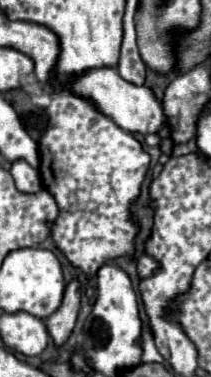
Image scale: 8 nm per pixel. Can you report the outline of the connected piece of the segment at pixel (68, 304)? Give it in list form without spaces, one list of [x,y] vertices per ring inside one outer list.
[[[71,281],[65,289],[65,295],[63,295],[63,303],[61,307],[45,319],[45,325],[47,325],[47,331],[53,339],[53,343],[59,347],[63,345],[73,327],[75,327],[75,321],[77,321],[77,311],[79,311],[79,303],[81,303],[81,285],[79,281]]]

